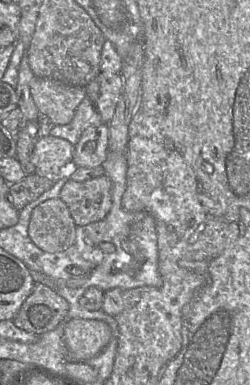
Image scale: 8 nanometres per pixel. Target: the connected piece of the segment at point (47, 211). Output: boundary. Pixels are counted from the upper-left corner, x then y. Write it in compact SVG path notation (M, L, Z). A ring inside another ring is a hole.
M53 198L33 209L28 233L32 242L41 250L58 253L75 243L76 228L66 203L60 198Z

